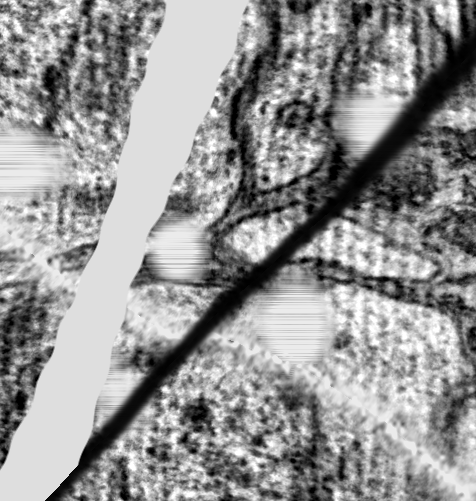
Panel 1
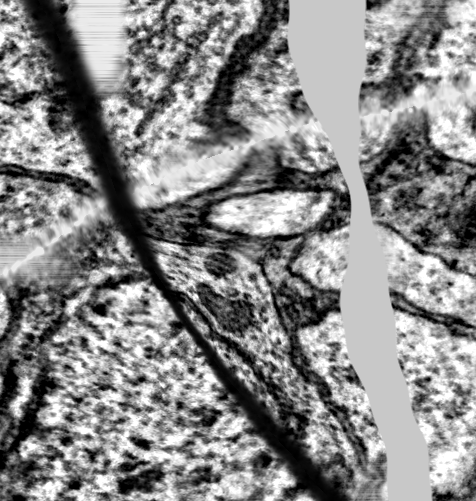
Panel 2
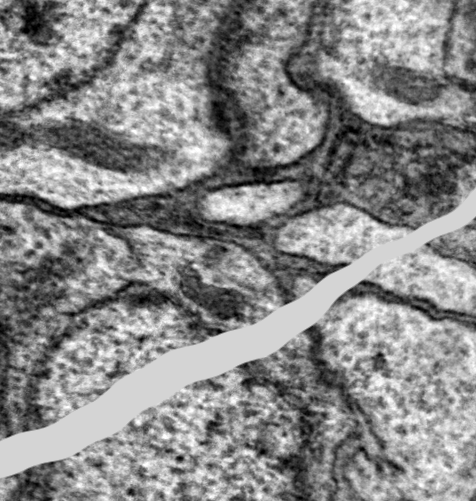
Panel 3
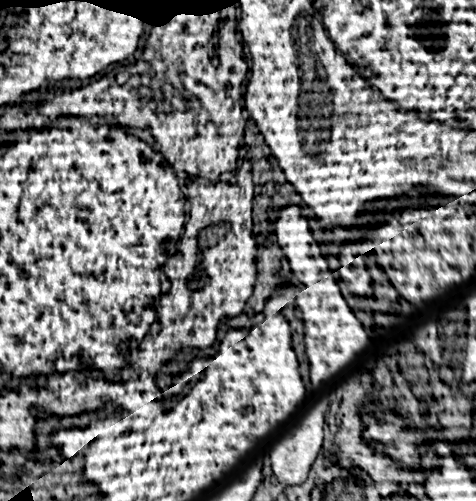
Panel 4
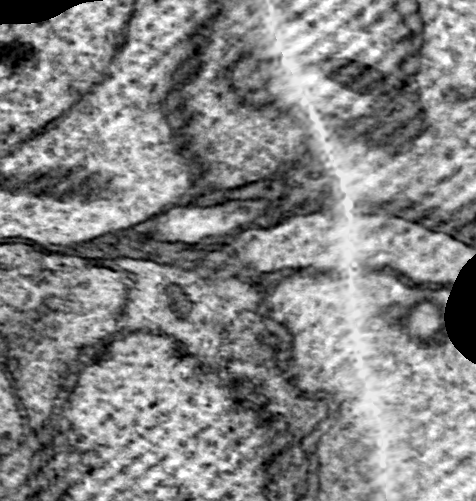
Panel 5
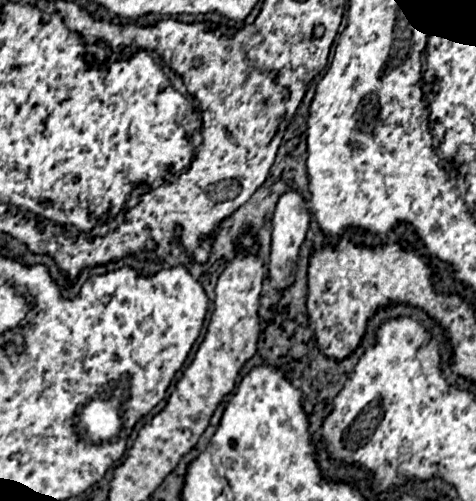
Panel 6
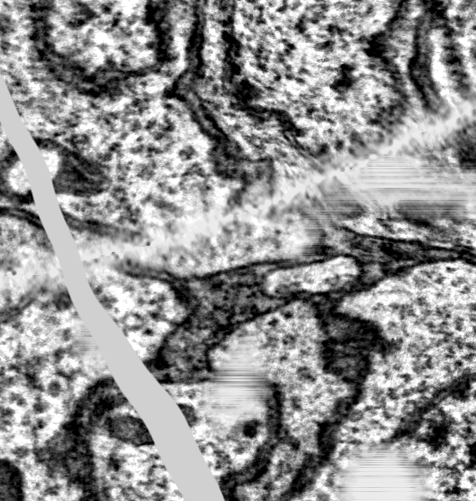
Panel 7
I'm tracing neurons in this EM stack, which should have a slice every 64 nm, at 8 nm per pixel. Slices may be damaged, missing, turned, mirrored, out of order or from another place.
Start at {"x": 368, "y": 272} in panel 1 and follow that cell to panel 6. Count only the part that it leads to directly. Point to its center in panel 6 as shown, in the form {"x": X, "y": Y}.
{"x": 231, "y": 337}

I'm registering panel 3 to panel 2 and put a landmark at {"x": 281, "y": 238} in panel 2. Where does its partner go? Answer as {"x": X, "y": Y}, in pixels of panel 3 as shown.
{"x": 269, "y": 227}

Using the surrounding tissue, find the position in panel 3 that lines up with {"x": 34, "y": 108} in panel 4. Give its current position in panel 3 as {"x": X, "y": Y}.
{"x": 21, "y": 415}

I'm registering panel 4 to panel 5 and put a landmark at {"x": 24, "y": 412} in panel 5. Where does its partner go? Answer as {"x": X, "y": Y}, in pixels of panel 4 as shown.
{"x": 78, "y": 95}

